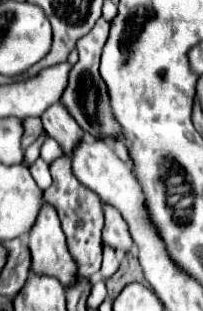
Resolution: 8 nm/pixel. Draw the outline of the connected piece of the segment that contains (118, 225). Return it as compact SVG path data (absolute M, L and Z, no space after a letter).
M102 205L102 207L104 207L104 229L102 229L104 243L114 249L128 251L132 241L124 217L118 213L118 209L110 209L110 205Z

